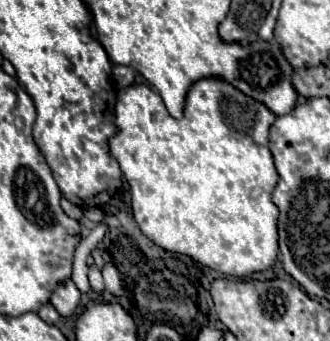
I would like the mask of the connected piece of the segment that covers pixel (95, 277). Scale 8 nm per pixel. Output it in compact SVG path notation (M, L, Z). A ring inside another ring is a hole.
M89 265L89 283L95 291L103 291L105 285L103 285L103 277L101 277L101 271L97 265Z

